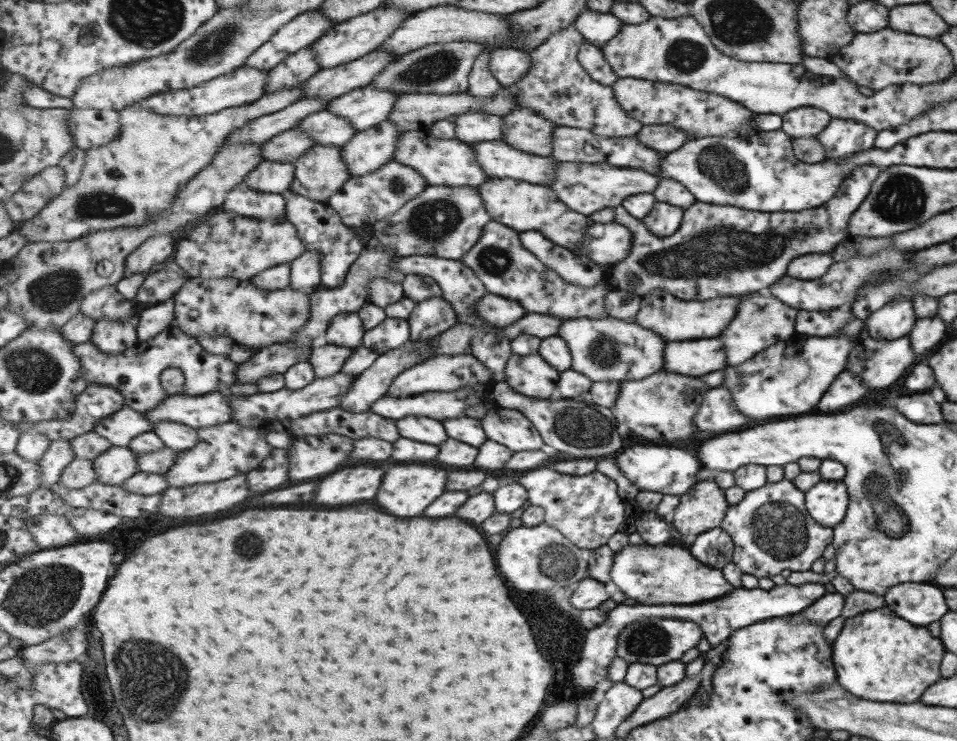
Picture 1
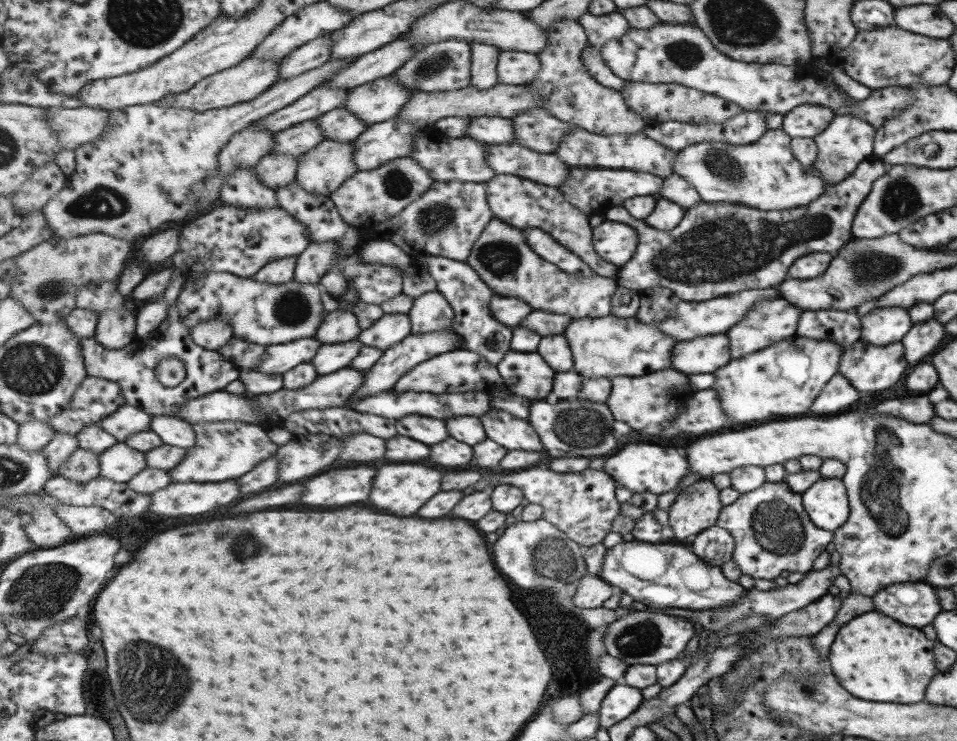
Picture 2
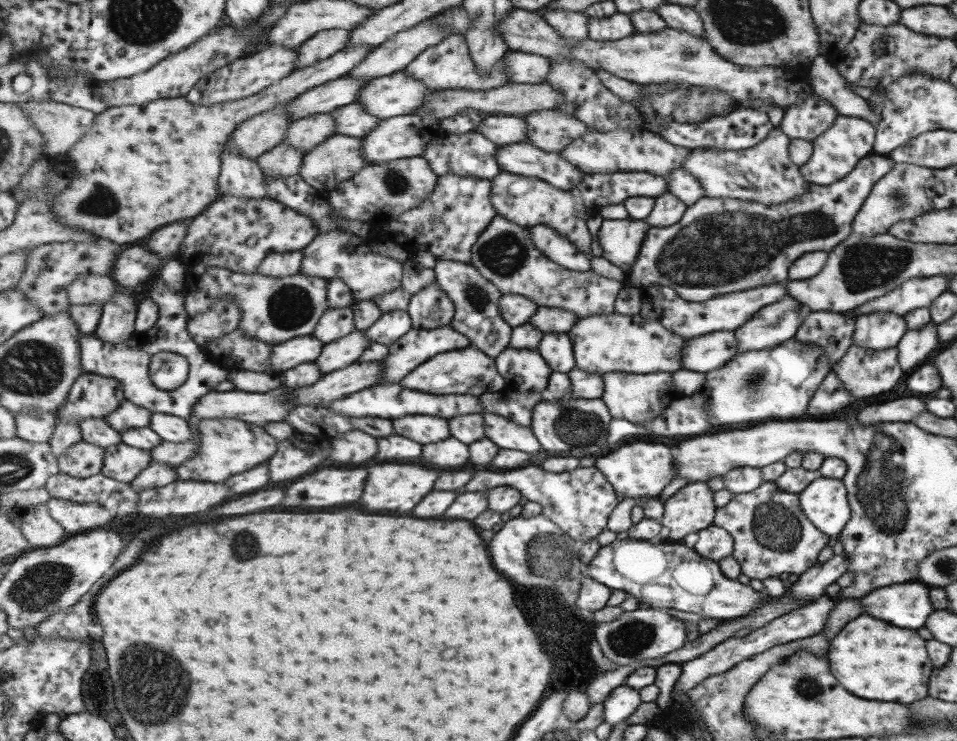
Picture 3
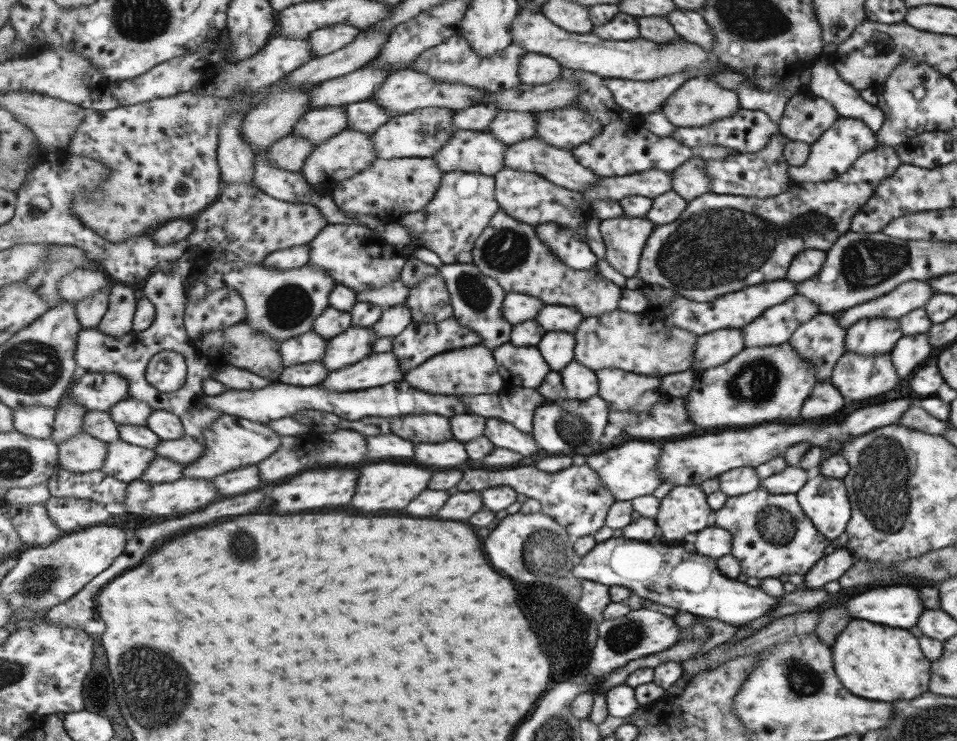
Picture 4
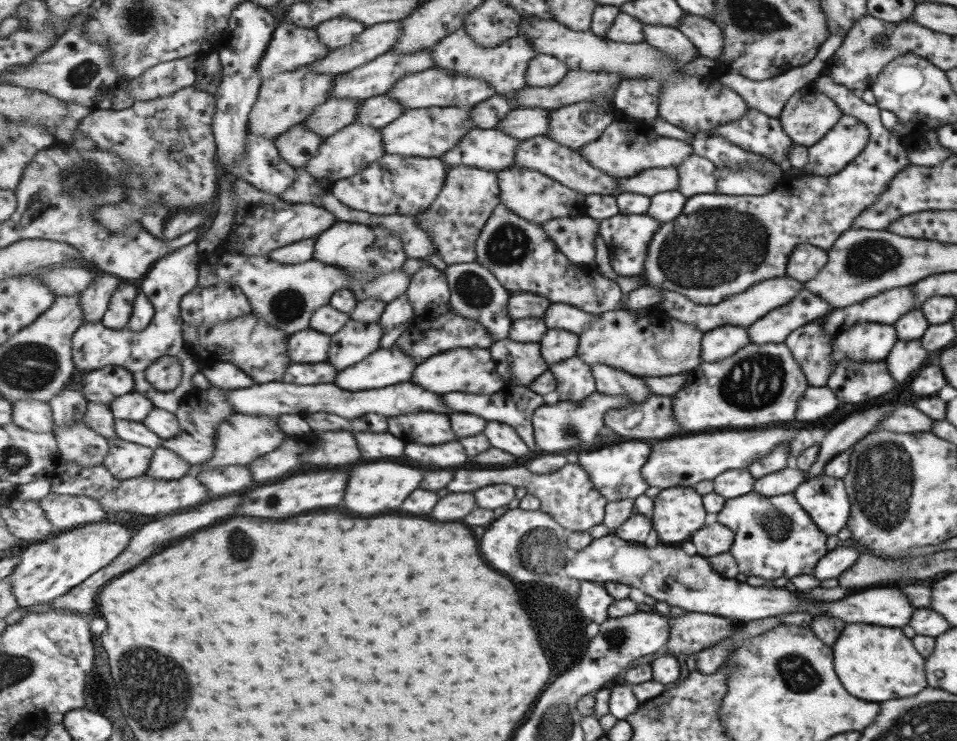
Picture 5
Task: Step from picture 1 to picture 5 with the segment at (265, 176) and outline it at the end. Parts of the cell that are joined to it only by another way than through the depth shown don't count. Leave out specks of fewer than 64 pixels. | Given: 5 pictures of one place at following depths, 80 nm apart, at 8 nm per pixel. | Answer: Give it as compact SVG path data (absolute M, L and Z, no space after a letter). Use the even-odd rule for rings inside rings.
M304 124L296 125L287 133L274 140L281 158L294 168L306 167L320 152L325 137L315 131L309 131Z

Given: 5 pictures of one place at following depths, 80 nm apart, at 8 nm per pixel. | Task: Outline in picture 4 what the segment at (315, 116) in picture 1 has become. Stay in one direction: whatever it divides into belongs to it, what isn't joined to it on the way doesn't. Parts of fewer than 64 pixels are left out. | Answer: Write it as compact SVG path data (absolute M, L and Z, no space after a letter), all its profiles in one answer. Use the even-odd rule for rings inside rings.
M366 100L346 105L348 129L373 135L381 126L392 120L395 114L383 108L378 100Z

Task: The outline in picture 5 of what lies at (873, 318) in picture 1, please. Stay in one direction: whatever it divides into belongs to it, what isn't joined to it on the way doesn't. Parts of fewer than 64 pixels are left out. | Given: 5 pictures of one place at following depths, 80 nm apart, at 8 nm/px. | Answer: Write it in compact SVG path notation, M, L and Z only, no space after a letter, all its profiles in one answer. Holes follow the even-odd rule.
M862 322L850 326L845 332L839 333L834 340L833 350L830 354L835 362L849 359L851 361L875 362L884 360L889 350L895 344L896 332L893 325L886 325L876 322Z

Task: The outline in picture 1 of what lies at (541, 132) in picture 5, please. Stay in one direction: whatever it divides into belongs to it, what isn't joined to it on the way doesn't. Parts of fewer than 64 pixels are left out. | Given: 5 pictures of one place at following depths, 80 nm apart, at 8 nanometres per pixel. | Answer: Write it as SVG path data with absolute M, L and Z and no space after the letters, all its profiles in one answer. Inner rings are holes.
M466 112L453 116L456 139L469 143L504 140L502 117L482 112Z

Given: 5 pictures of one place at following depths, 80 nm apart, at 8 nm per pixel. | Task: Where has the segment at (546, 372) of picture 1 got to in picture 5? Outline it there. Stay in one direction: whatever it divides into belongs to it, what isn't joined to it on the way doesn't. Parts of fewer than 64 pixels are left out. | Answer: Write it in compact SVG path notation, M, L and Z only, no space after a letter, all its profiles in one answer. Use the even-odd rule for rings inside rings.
M515 339L499 340L493 348L493 358L497 358L499 374L517 386L530 386L550 364L542 354L542 344L519 342Z

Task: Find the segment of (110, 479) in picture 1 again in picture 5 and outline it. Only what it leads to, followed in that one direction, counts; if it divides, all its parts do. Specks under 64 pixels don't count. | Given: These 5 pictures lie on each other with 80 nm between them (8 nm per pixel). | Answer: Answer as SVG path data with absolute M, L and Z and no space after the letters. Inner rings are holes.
M118 436L108 439L109 454L104 460L104 466L119 481L147 475L152 466L156 449L135 442L127 442Z

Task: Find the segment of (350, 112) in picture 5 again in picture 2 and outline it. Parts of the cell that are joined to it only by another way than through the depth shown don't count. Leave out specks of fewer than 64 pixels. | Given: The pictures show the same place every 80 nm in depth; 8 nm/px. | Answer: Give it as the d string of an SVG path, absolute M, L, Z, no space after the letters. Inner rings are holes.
M314 119L277 133L275 140L272 152L290 154L300 158L304 153L308 153L327 139L323 135L323 129L319 127L319 123Z

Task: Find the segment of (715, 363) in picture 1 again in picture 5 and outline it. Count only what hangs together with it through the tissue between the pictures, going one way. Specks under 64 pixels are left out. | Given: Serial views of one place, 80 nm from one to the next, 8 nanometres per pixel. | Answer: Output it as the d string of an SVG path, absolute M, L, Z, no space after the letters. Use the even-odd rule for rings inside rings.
M721 326L717 330L709 330L705 334L705 362L717 362L727 356L739 352L739 348L744 348L749 344L750 338L747 329L743 326Z

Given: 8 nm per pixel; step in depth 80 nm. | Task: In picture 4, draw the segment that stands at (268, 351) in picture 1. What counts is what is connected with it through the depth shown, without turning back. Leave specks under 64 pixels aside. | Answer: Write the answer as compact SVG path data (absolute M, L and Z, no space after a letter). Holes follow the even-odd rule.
M314 330L285 340L281 345L284 368L305 364L305 362L317 362L325 356L327 340Z

